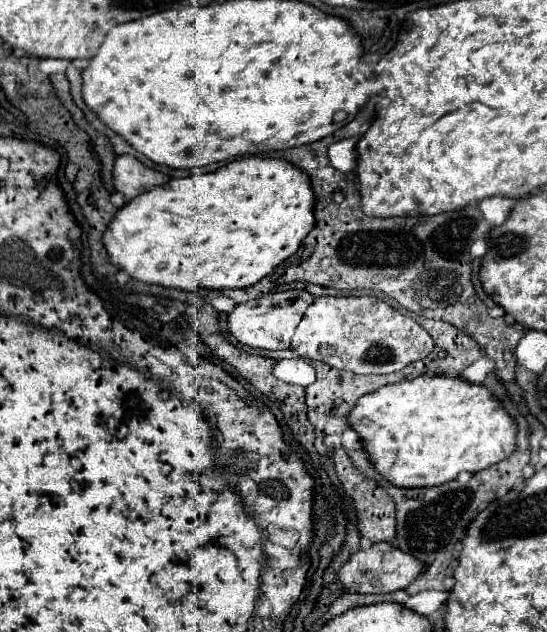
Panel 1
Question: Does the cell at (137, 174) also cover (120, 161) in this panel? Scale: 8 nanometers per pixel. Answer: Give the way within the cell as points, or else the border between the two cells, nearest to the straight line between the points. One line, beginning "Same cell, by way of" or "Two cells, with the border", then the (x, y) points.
Same cell, by way of (131, 165)

